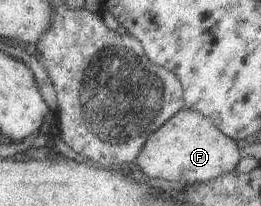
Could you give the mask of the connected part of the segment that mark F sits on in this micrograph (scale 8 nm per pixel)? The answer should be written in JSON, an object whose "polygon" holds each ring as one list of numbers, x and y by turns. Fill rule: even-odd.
{"polygon":[[181,109,149,135,136,160,140,171,149,178,181,180,191,185,235,170,242,156,237,141,225,136,212,118,191,109]]}

